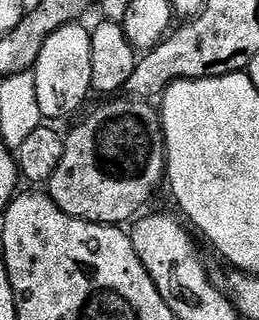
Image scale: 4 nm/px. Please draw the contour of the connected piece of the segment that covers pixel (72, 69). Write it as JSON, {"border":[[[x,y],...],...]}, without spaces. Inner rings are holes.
{"border":[[[74,22],[53,32],[43,43],[32,68],[40,113],[45,120],[64,119],[74,114],[91,94],[92,41],[90,29],[84,26]]]}

